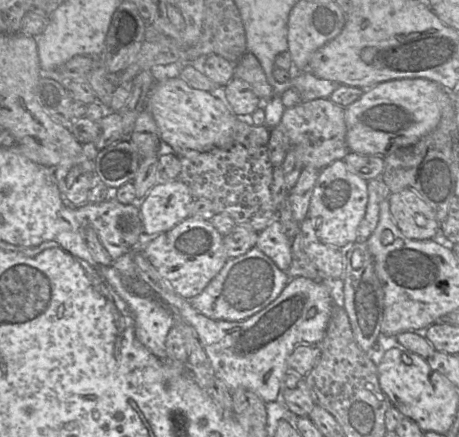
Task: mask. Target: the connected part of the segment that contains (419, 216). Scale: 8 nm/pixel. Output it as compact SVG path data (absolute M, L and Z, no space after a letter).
M404 189L388 198L393 219L407 238L431 240L439 232L441 222L416 192Z

